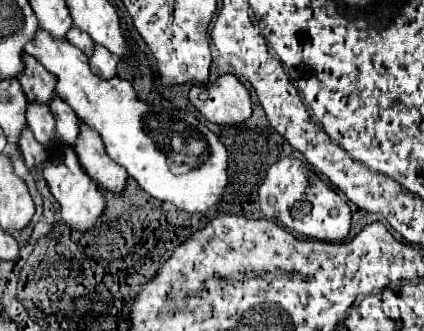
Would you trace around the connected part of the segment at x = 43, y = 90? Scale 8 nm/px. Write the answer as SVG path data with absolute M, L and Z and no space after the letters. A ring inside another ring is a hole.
M31 55L25 57L25 73L21 73L19 81L31 103L39 103L47 107L53 103L57 77L49 73L35 57Z

